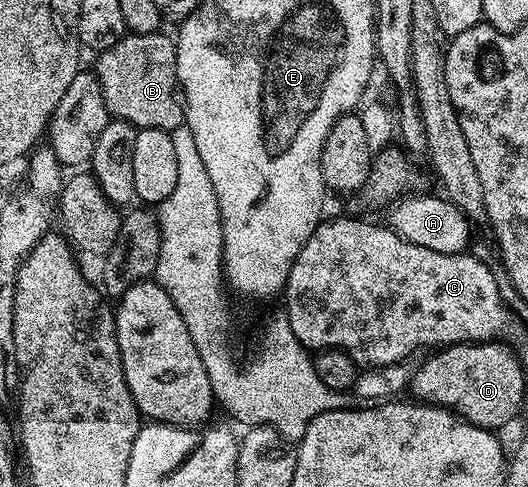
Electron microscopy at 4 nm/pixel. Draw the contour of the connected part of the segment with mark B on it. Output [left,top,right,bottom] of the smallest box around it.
[92,32,184,132]

